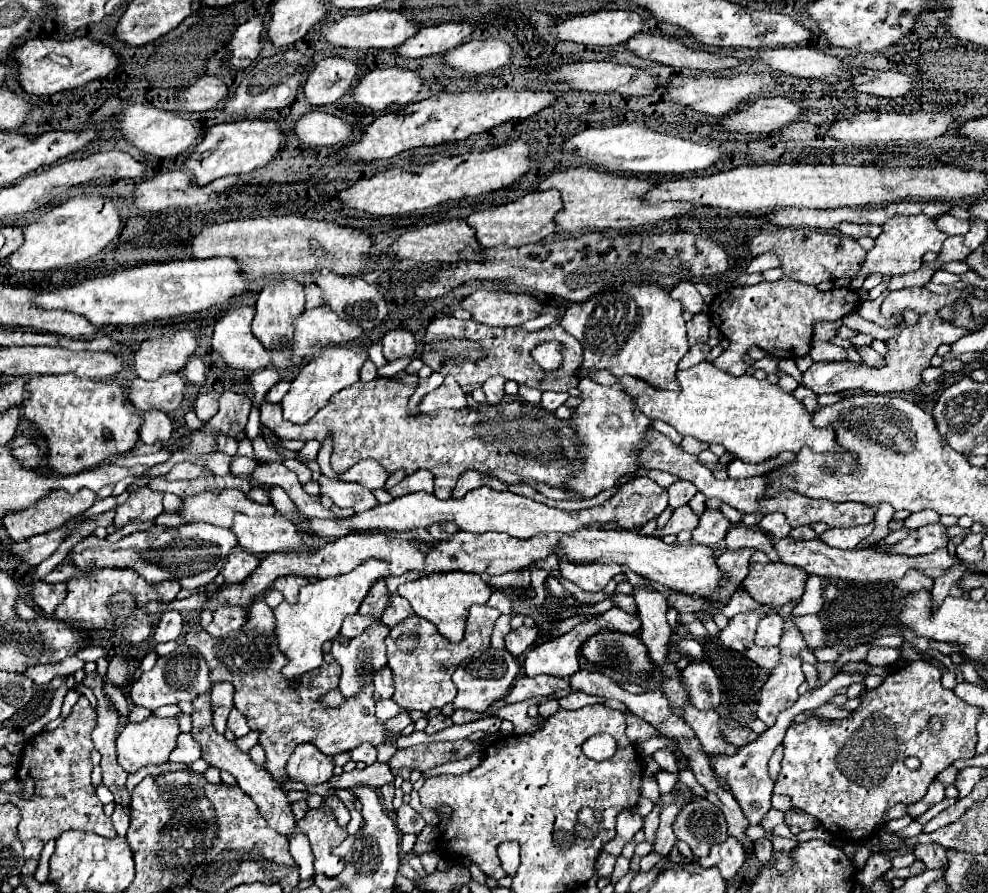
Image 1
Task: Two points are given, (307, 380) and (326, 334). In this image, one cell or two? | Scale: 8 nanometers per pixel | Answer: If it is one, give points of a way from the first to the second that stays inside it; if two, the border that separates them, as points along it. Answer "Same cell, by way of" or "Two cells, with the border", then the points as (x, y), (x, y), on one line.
Two cells, with the border (307, 360), (314, 359), (314, 357), (316, 357), (323, 348), (344, 346), (347, 344), (356, 343)

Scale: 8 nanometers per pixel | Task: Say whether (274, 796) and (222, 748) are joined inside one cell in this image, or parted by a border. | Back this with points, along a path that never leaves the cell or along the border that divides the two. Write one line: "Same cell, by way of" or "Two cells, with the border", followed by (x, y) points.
Same cell, by way of (255, 779)

